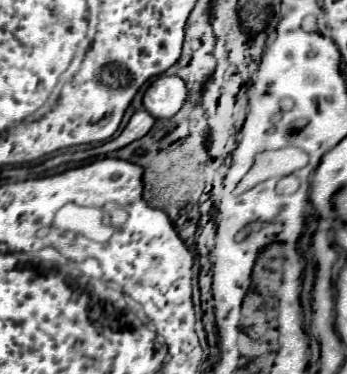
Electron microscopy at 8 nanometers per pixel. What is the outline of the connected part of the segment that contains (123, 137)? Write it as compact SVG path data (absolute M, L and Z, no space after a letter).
M139 109L139 111L131 117L129 125L121 131L121 135L115 137L115 139L111 139L111 141L115 141L113 151L117 151L117 149L121 149L121 147L125 147L125 145L129 145L129 143L145 137L145 135L149 133L149 129L153 127L153 123L155 123L155 119L153 119L145 109Z

